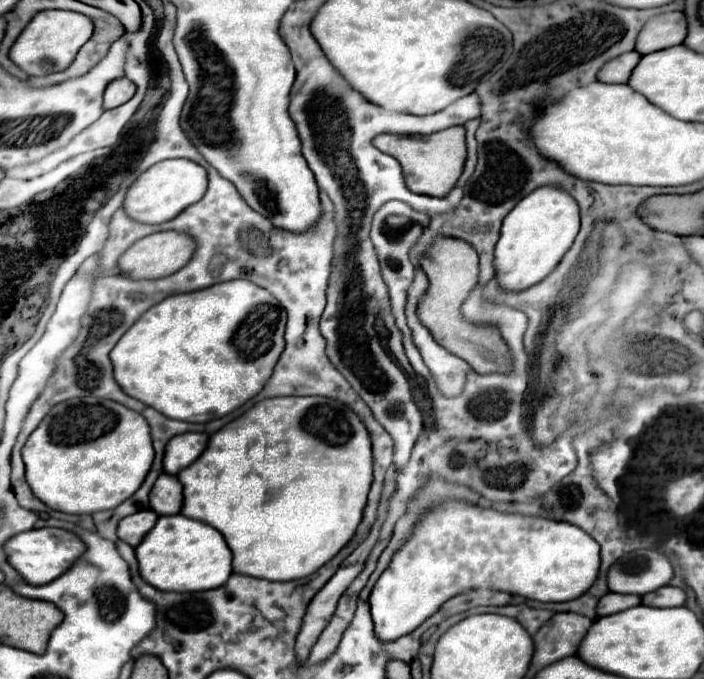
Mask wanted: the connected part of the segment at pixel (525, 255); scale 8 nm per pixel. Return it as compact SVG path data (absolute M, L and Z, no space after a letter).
M544 185L518 201L502 223L502 235L496 243L496 279L502 289L522 291L542 281L564 257L580 229L578 203L564 189Z

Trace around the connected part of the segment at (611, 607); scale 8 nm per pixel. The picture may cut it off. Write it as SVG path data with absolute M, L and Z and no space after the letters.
M606 593L600 603L598 603L598 615L612 615L612 613L620 613L624 609L636 607L642 603L642 597L638 595L620 595L620 593Z

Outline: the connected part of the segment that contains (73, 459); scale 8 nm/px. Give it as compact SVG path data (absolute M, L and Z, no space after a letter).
M80 397L62 401L48 411L22 447L22 459L24 465L28 465L28 483L42 503L62 513L92 515L96 511L118 507L130 495L134 495L134 491L138 491L152 467L154 447L150 427L142 415L110 399Z

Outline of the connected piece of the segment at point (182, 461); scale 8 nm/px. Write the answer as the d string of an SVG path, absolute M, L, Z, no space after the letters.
M182 433L172 437L164 455L164 471L170 475L182 471L190 463L194 463L194 459L198 459L198 455L206 449L206 443L206 433Z

